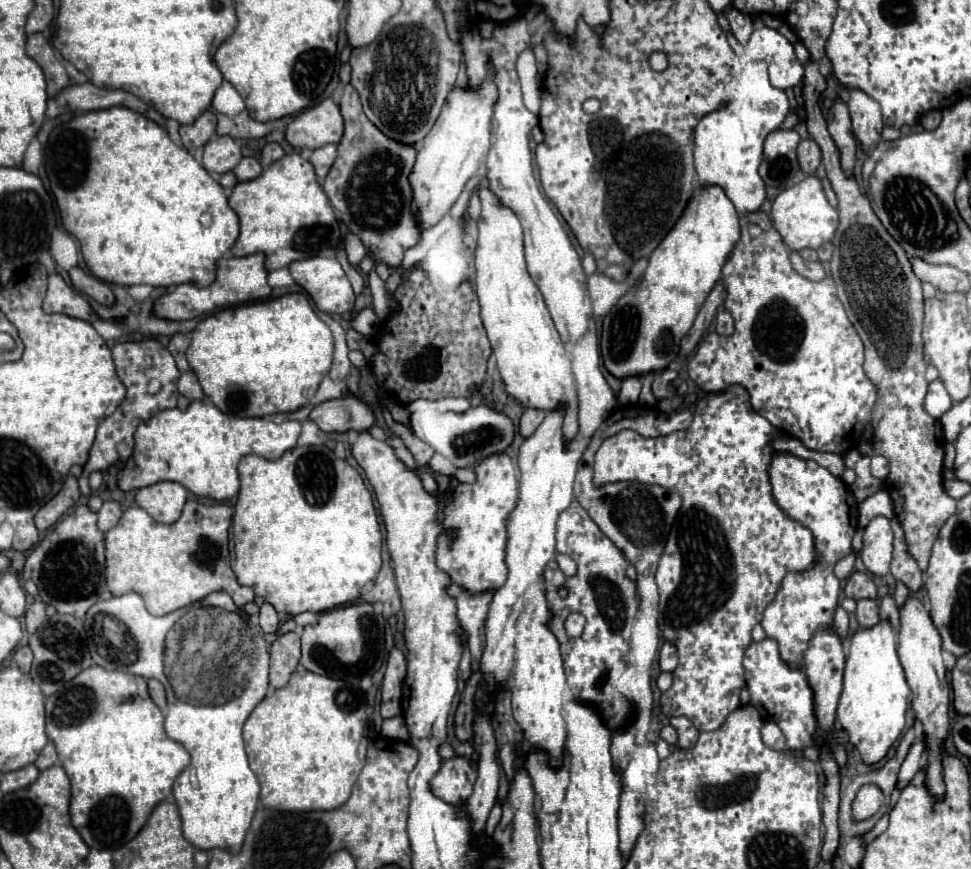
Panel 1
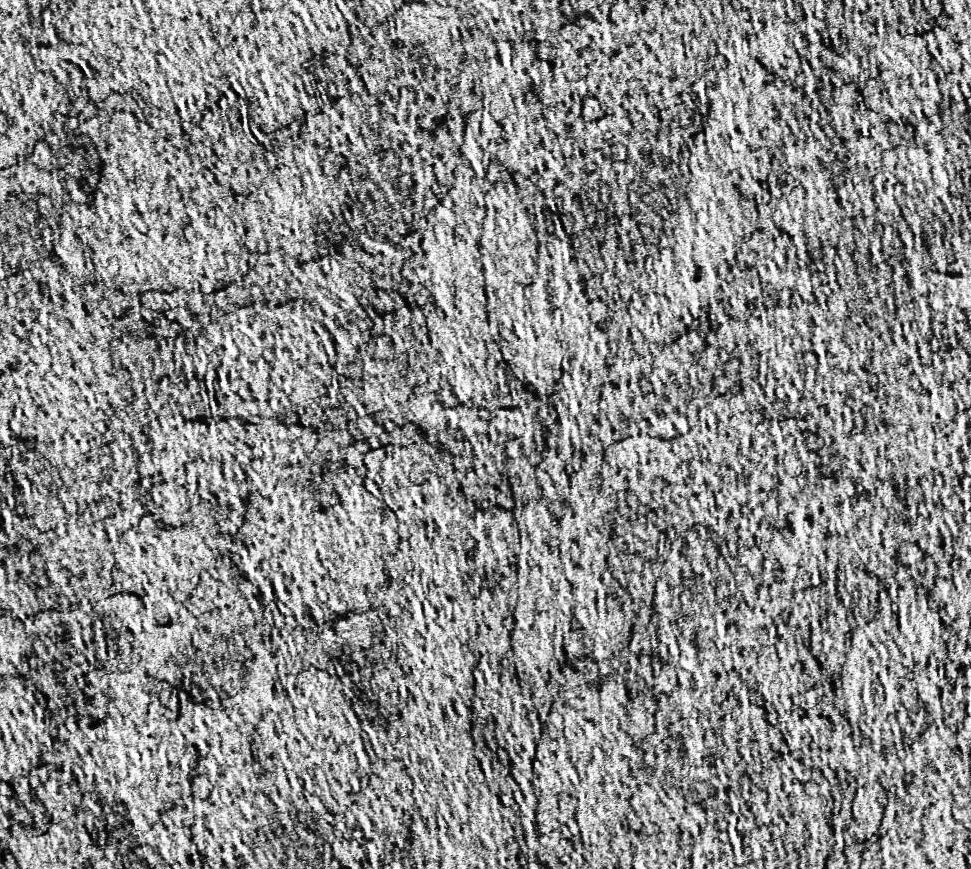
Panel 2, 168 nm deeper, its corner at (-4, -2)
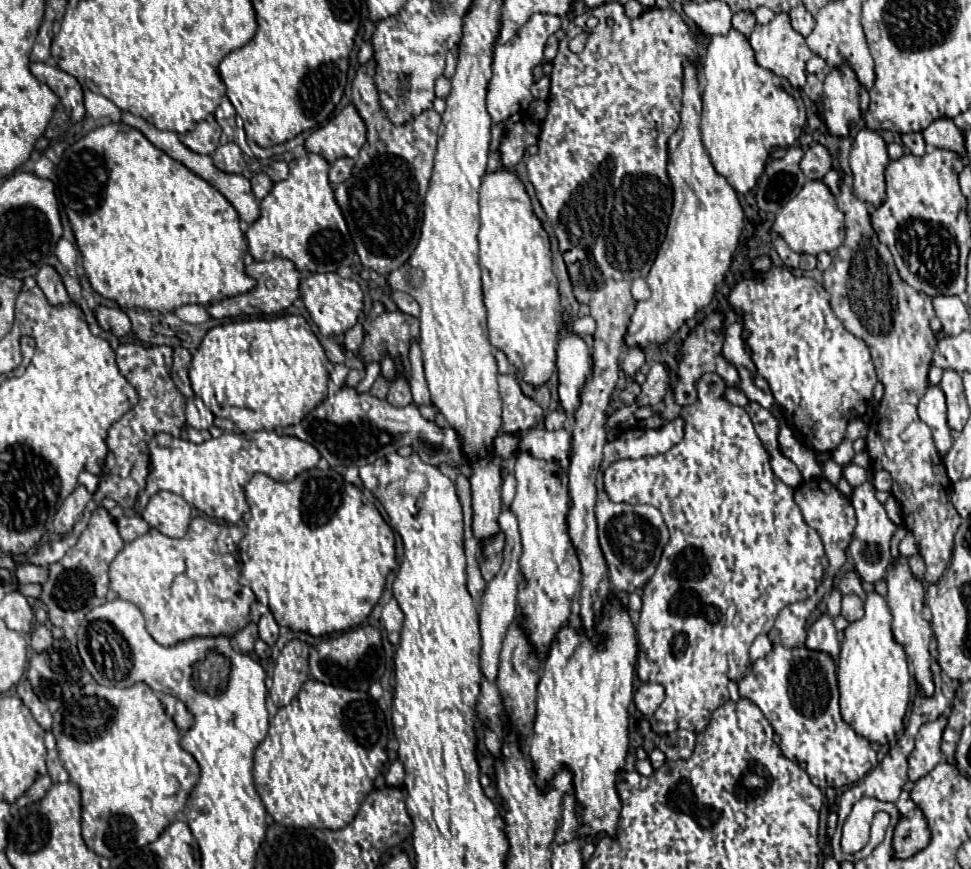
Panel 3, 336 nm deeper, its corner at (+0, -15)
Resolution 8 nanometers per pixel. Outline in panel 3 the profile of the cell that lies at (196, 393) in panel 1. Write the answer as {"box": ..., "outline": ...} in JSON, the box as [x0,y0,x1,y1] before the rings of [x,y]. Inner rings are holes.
{"box":[185,396,213,430],"outline":[[[193,396],[187,400],[187,406],[185,406],[185,416],[187,416],[187,424],[197,428],[197,430],[205,430],[213,424],[213,416],[211,412],[203,406],[201,398]]]}

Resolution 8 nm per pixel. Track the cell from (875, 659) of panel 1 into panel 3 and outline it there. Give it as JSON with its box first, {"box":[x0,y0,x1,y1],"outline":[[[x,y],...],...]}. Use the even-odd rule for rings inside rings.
{"box":[837,592,911,746],"outline":[[[877,592],[867,594],[865,616],[857,622],[851,622],[845,630],[837,664],[837,680],[841,716],[857,736],[871,740],[871,744],[885,746],[897,736],[897,732],[903,730],[911,676],[903,646],[893,640],[889,606]]]}

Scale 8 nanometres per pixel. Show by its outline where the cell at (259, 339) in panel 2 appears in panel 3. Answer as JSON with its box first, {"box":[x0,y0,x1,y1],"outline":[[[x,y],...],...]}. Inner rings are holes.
{"box":[189,314,329,432],"outline":[[[285,314],[267,320],[247,318],[219,324],[205,334],[189,366],[189,379],[194,394],[207,404],[207,408],[219,418],[233,420],[241,432],[255,432],[257,428],[273,430],[279,426],[285,428],[299,424],[313,408],[317,408],[325,400],[329,382],[326,362],[325,350],[303,316]]]}

